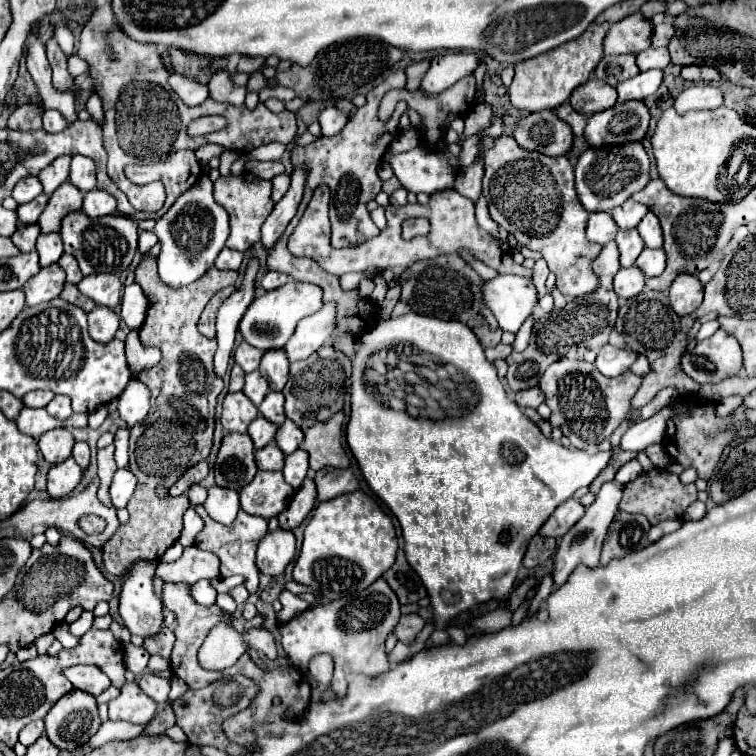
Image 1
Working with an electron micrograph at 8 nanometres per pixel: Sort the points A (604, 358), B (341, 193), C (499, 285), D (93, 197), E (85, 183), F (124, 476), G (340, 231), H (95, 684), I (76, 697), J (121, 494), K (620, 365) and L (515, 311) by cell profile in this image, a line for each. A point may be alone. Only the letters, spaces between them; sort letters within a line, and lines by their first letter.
A K
B G
C L
D
E
F J
H
I

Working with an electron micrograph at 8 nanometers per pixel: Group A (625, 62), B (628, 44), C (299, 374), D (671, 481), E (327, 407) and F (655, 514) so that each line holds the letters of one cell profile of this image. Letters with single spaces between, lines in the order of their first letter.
A
B
C E
D F

